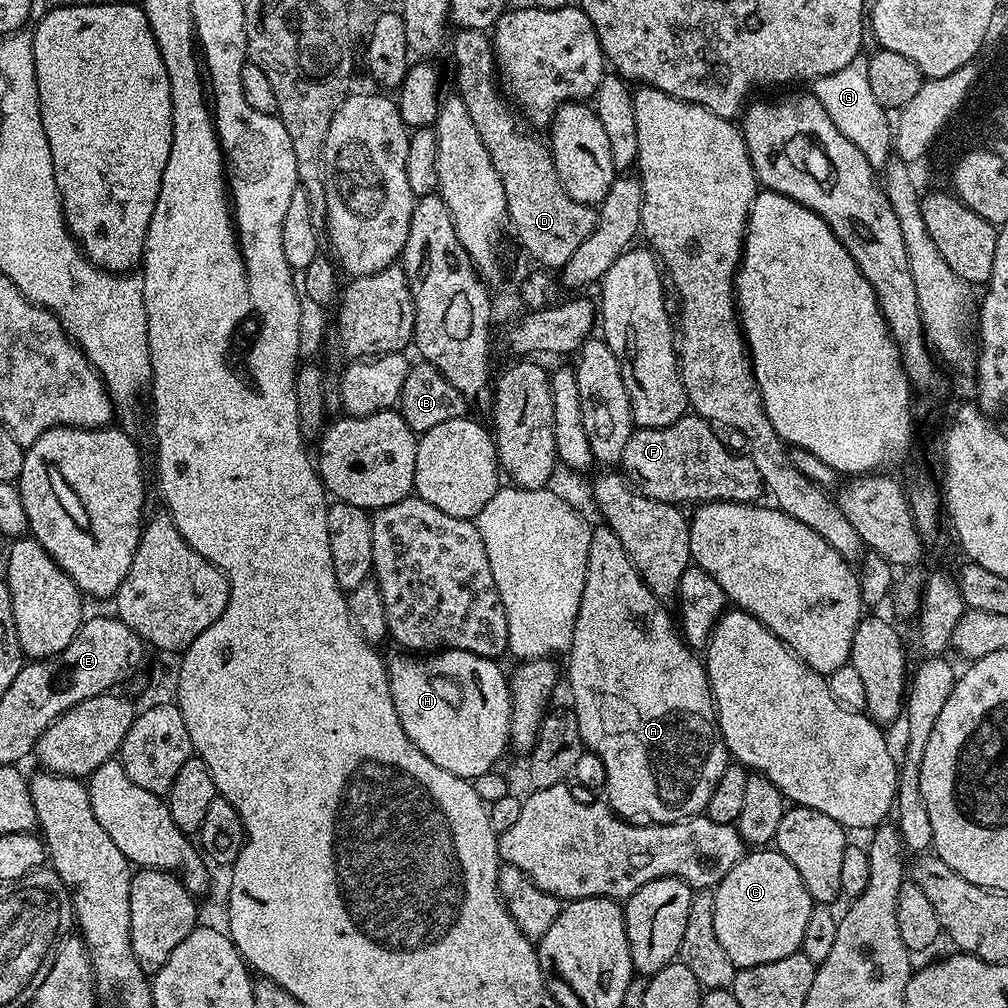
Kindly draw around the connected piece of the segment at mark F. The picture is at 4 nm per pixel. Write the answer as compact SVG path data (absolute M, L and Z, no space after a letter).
M686 414L678 422L665 428L636 428L622 450L619 467L629 484L635 486L644 495L661 500L667 504L685 506L710 500L733 500L739 504L754 504L765 495L766 489L754 462L747 454L740 456L731 452L720 441L721 433L709 421L695 414Z

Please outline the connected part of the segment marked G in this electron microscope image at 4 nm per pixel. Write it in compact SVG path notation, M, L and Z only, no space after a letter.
M859 56L850 65L834 74L824 75L811 83L812 94L822 102L823 109L830 115L838 130L866 155L874 168L885 167L891 155L892 128L888 120L889 113L871 93L869 64L865 57Z

